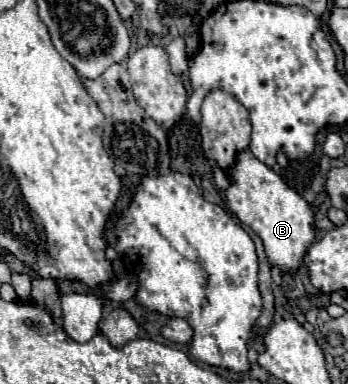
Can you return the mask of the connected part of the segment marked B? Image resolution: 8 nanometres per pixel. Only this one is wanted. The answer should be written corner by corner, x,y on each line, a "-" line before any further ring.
248,149
238,153
236,165
228,171
228,177
230,187
224,191
224,195
230,211
262,239
270,265
292,275
302,265
308,245
312,245
316,239
314,211
294,189
282,181
280,175
258,161

